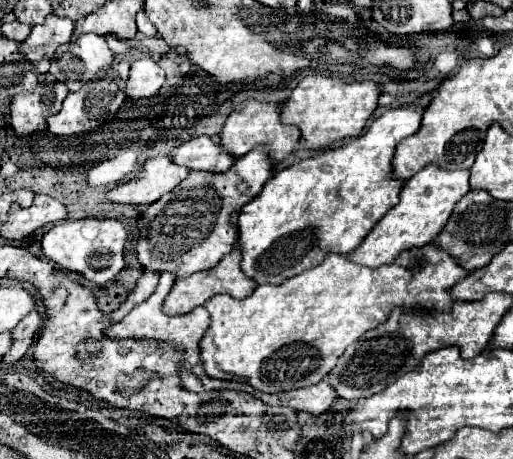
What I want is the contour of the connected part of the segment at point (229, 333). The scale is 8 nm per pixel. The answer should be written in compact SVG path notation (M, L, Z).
M430 243L402 251L394 263L382 265L380 269L370 269L350 261L348 255L332 253L314 269L302 271L300 275L290 277L280 285L260 285L252 295L244 299L214 295L206 301L212 323L200 341L204 369L210 377L216 379L232 379L232 375L242 377L254 389L266 393L314 385L332 371L336 359L348 345L360 339L366 331L384 323L394 307L450 311L450 307L456 303L450 295L450 289L466 275L468 271L458 265L454 257L450 257L442 247Z

